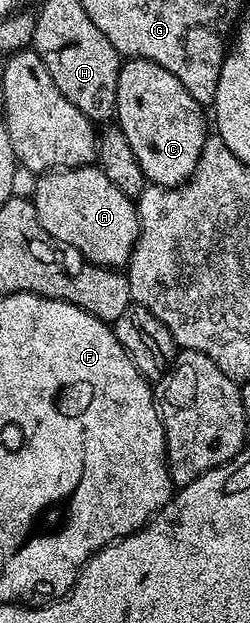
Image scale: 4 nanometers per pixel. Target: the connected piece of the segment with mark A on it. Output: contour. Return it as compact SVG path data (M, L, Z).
M97 165L88 167L67 167L57 171L48 171L37 176L35 193L32 198L36 217L40 225L50 234L55 244L75 247L83 255L87 264L96 267L122 269L127 266L134 252L134 246L140 233L138 208L129 195L120 193Z

